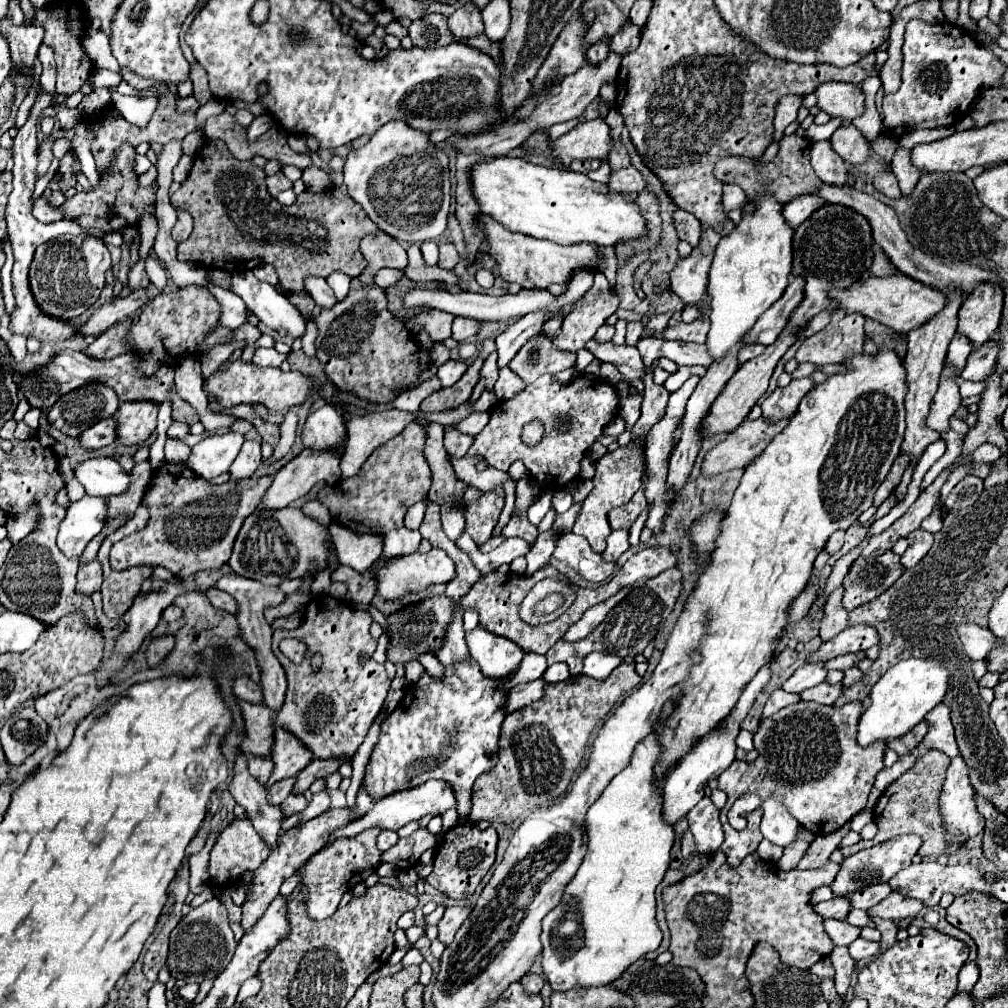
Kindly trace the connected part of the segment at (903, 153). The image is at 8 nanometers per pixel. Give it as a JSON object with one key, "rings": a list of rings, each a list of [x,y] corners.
{"rings":[[[898,145],[894,157],[892,157],[892,171],[900,181],[902,187],[902,195],[910,195],[912,189],[916,187],[918,179],[924,175],[924,171],[914,169],[912,161],[910,161],[910,149],[904,149]]]}

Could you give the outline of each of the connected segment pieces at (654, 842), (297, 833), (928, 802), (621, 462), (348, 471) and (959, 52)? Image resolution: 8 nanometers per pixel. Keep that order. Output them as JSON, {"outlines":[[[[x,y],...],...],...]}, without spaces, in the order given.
{"outlines":[[[[650,735],[636,747],[630,765],[608,783],[600,799],[588,809],[584,823],[588,833],[588,853],[578,873],[564,889],[560,905],[542,919],[542,967],[554,991],[610,985],[610,981],[624,975],[628,965],[658,949],[662,941],[662,931],[656,923],[656,887],[670,865],[674,827],[662,819],[662,791],[656,793],[652,789],[652,771],[660,757],[660,745],[656,743],[656,737]]],[[[364,789],[358,791],[358,809],[356,811],[348,811],[348,809],[328,809],[324,811],[320,817],[314,817],[312,821],[306,821],[304,825],[298,825],[296,829],[288,829],[280,835],[280,843],[276,845],[276,849],[272,849],[270,857],[264,861],[264,865],[260,865],[260,869],[254,871],[252,879],[246,885],[246,901],[242,903],[242,927],[244,931],[250,931],[254,927],[254,923],[264,915],[266,907],[272,903],[272,899],[280,893],[280,885],[294,875],[304,861],[308,861],[316,851],[320,851],[320,847],[326,845],[332,829],[340,829],[342,825],[346,825],[348,821],[364,815],[368,809],[372,809],[372,797],[368,793],[364,793]]],[[[930,751],[924,757],[918,759],[918,763],[906,771],[898,781],[894,781],[878,799],[878,805],[874,807],[874,819],[878,823],[878,835],[871,840],[861,840],[858,845],[852,847],[844,847],[842,853],[844,857],[854,855],[856,851],[888,841],[892,837],[898,835],[906,835],[906,833],[916,833],[922,837],[922,847],[920,847],[920,855],[922,857],[940,857],[940,855],[952,855],[956,853],[960,847],[950,849],[944,843],[944,827],[942,827],[942,819],[940,819],[940,811],[938,811],[938,795],[942,789],[942,781],[946,777],[946,769],[950,765],[950,757],[944,755],[942,751]]],[[[628,443],[626,447],[620,447],[612,453],[606,453],[602,459],[596,461],[596,475],[594,475],[594,489],[592,493],[584,499],[582,503],[582,511],[574,523],[572,533],[574,535],[582,535],[586,537],[586,541],[590,543],[594,553],[604,553],[604,545],[606,545],[606,537],[610,533],[610,525],[608,525],[608,511],[612,507],[620,507],[624,503],[628,503],[632,499],[632,495],[636,493],[636,489],[640,487],[640,479],[642,479],[642,471],[644,471],[644,443],[640,445],[632,445]]],[[[382,411],[382,413],[366,413],[366,415],[352,415],[344,417],[346,429],[348,429],[348,441],[346,441],[346,453],[340,459],[340,479],[354,477],[362,463],[370,457],[370,453],[396,437],[416,415],[424,415],[422,411],[418,413],[408,413],[408,411]]],[[[912,19],[904,33],[902,85],[896,93],[884,95],[884,133],[902,139],[916,129],[936,129],[954,125],[966,115],[980,89],[1000,87],[1006,65],[968,31],[948,23],[926,23]]]]}

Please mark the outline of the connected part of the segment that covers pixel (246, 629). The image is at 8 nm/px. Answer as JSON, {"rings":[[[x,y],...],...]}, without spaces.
{"rings":[[[234,573],[224,575],[218,583],[214,583],[214,587],[220,589],[220,591],[230,593],[238,601],[238,607],[240,607],[240,611],[238,611],[238,633],[246,641],[246,645],[254,649],[256,659],[266,661],[268,655],[270,655],[270,625],[266,623],[262,611],[266,607],[274,607],[274,605],[282,603],[286,599],[286,593],[280,587],[266,587],[266,585],[262,585],[258,581],[252,581],[252,579],[234,575]]]}

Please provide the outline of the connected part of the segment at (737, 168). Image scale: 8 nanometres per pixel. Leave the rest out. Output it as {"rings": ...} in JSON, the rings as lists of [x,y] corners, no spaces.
{"rings":[[[784,135],[780,141],[778,155],[768,163],[762,163],[758,159],[746,159],[746,157],[744,159],[728,157],[728,159],[718,161],[714,165],[714,169],[720,171],[720,179],[742,181],[742,189],[746,191],[746,195],[750,199],[768,187],[770,191],[774,191],[774,195],[780,203],[788,203],[800,195],[812,195],[822,187],[822,181],[816,177],[816,173],[810,165],[810,141],[806,137],[798,137],[798,135]]]}

